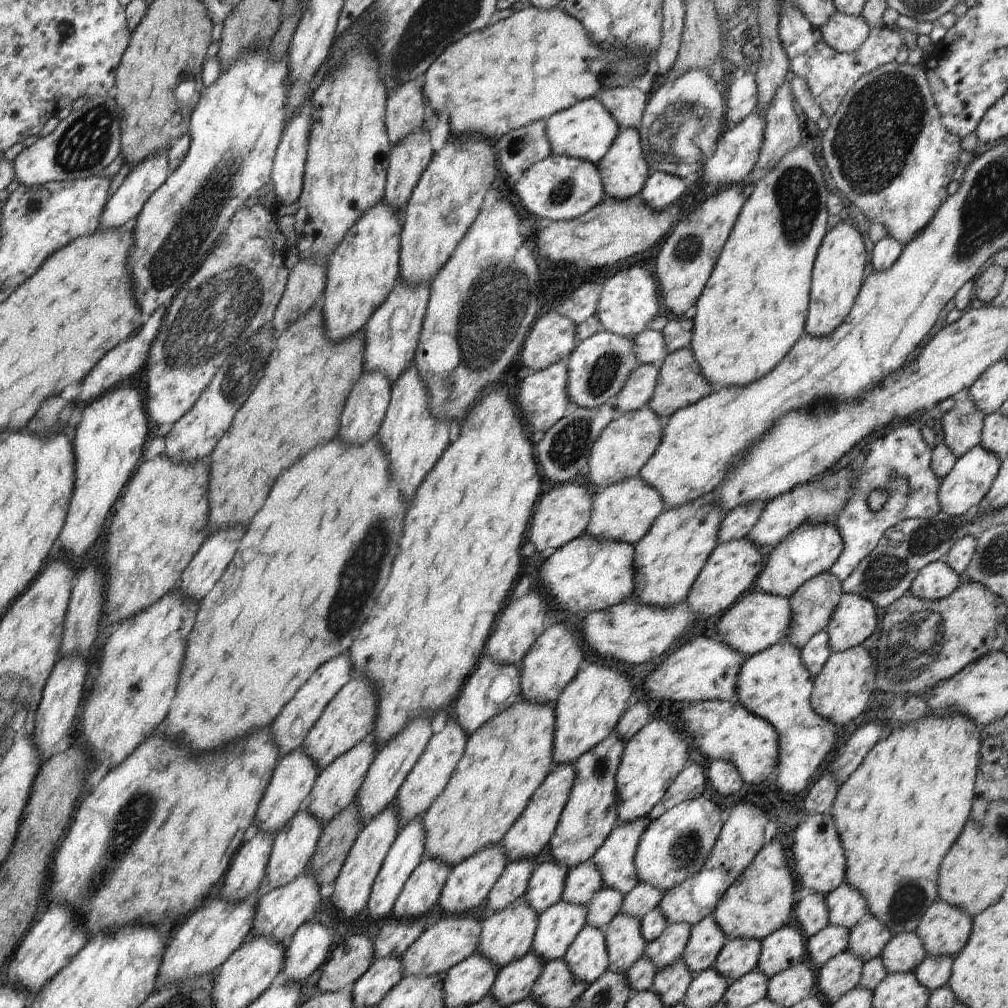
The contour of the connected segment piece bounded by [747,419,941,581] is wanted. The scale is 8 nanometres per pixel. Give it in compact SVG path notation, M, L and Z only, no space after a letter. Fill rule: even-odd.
M914 419L900 421L896 428L890 430L890 433L882 438L870 440L856 458L850 458L849 465L841 468L837 472L830 473L828 477L821 480L807 482L784 494L776 496L775 499L769 500L763 508L763 513L758 517L756 524L747 534L747 539L761 548L768 550L780 544L792 531L795 531L800 525L805 523L824 523L834 525L842 537L843 549L838 560L829 568L828 572L832 573L836 578L843 581L848 578L854 569L860 564L863 558L866 558L872 552L878 540L890 527L906 519L925 519L939 510L938 490L941 480L932 472L931 469L931 448L921 435L921 427ZM893 479L906 479L908 490L906 493L900 494L892 489ZM875 488L886 490L888 500L880 511L872 511L868 507L867 497Z

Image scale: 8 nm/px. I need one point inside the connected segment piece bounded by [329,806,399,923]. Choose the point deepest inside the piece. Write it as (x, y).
(353, 885)

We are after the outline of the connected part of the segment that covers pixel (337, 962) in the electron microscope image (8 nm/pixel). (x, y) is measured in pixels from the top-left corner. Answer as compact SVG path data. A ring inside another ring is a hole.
M351 936L332 950L332 956L323 964L317 993L348 990L375 961L371 938Z

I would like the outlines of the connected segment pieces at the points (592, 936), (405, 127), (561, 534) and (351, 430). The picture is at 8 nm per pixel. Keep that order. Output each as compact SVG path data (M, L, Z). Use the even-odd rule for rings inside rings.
M585 925L561 958L577 980L588 985L597 981L608 968L603 930Z
M421 80L400 85L388 94L385 129L390 146L397 145L405 136L420 129L424 120Z
M570 480L552 488L544 494L543 498L540 498L536 512L532 514L532 520L530 520L530 528L528 528L528 540L534 544L538 552L544 552L548 548L556 550L584 534L593 507L591 490L592 488L584 481Z
M373 372L364 374L358 379L348 395L342 414L340 426L341 440L352 445L363 445L378 434L391 399L392 383L382 373Z

